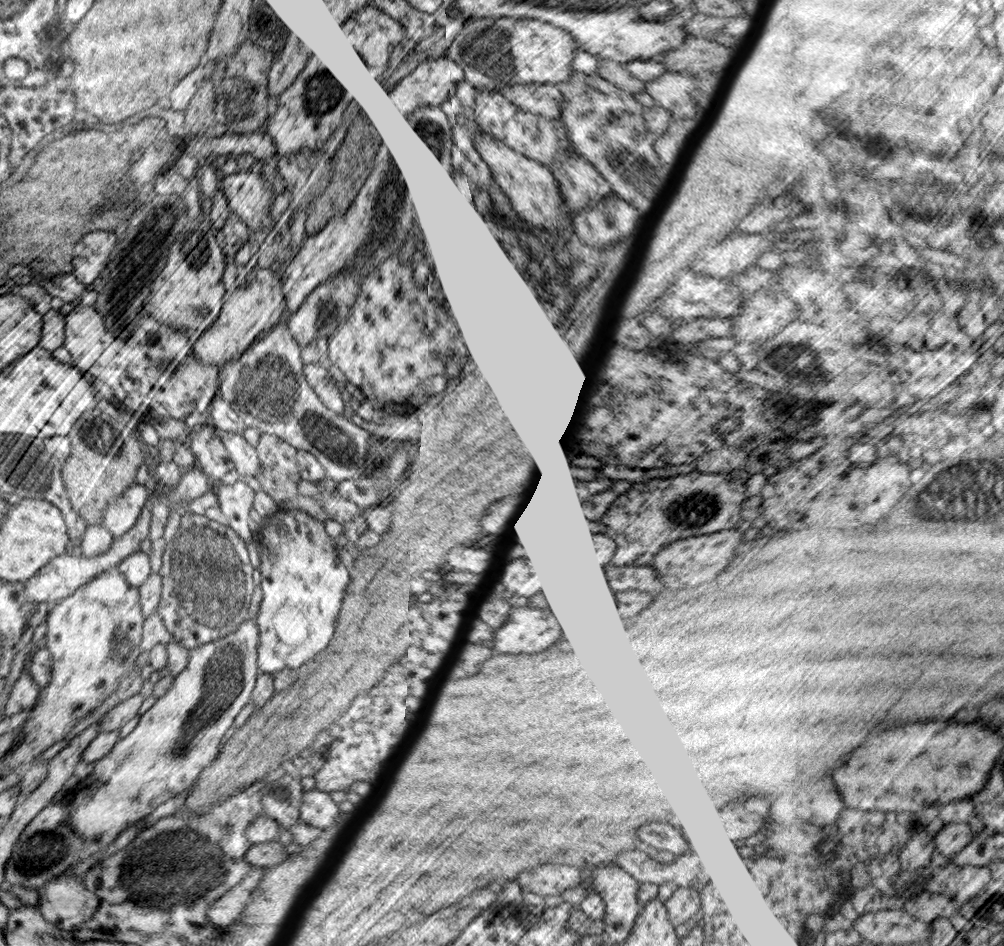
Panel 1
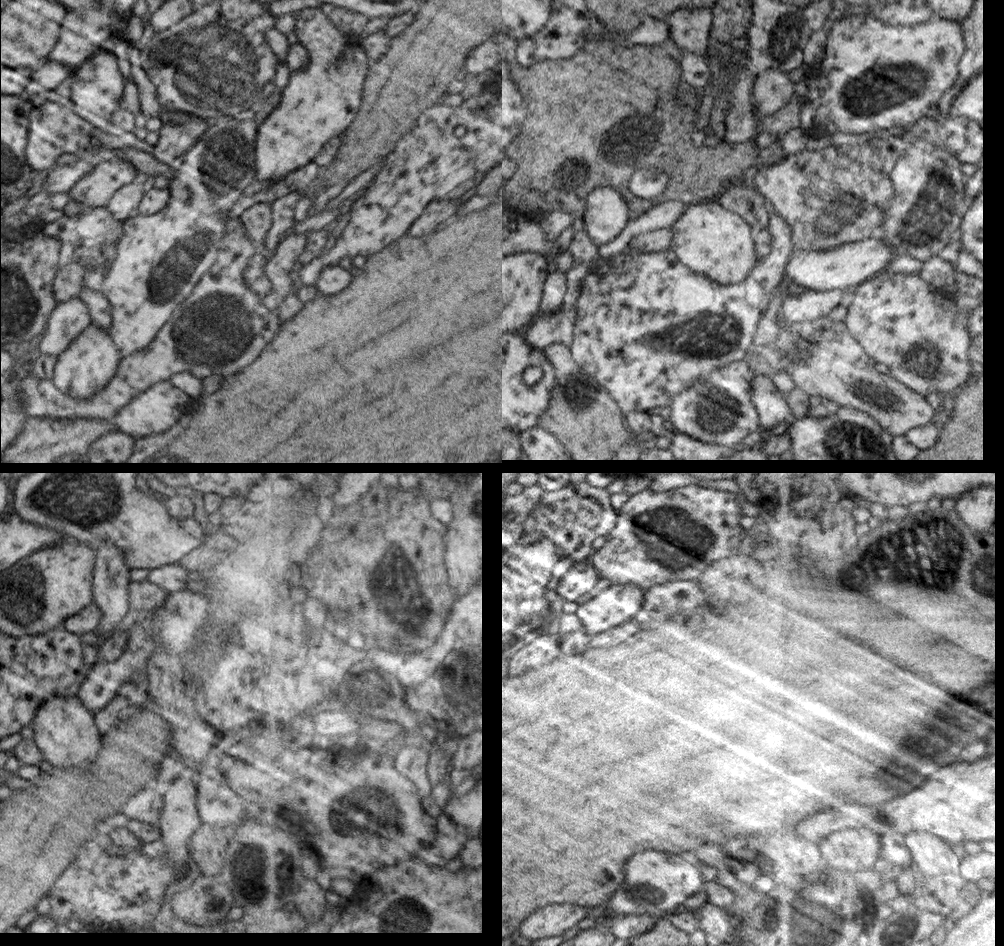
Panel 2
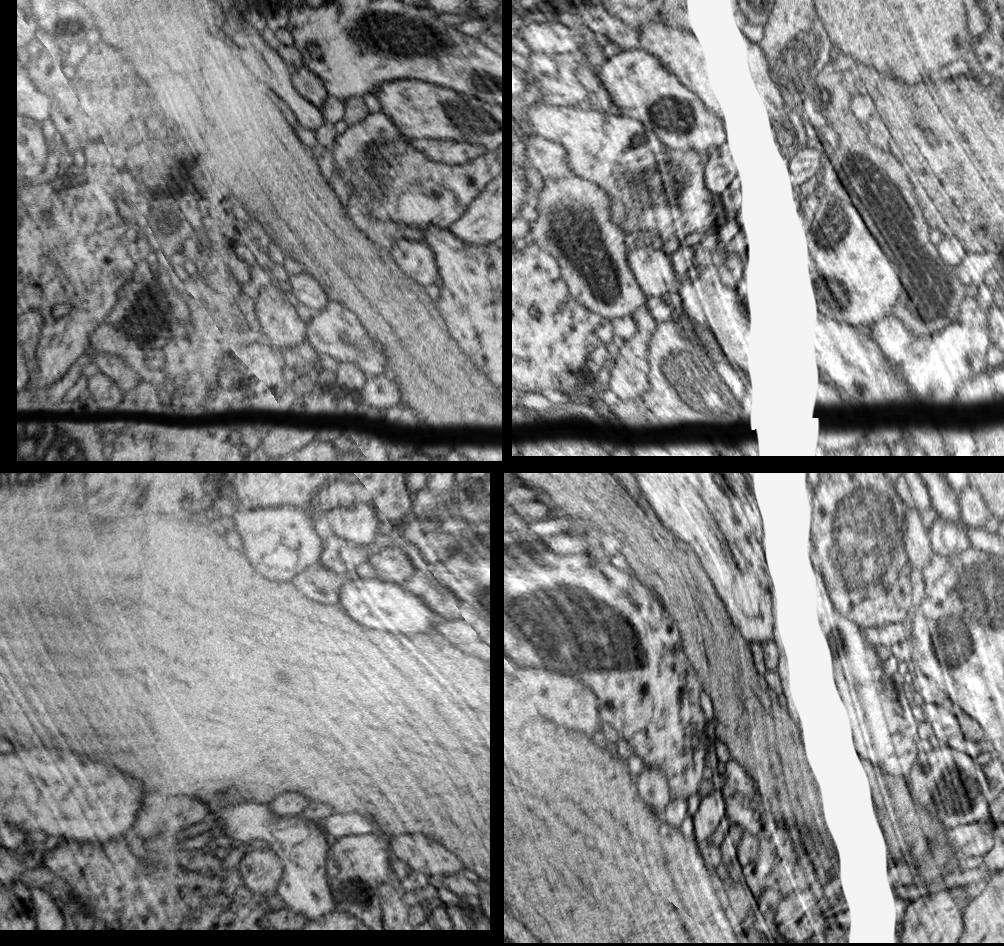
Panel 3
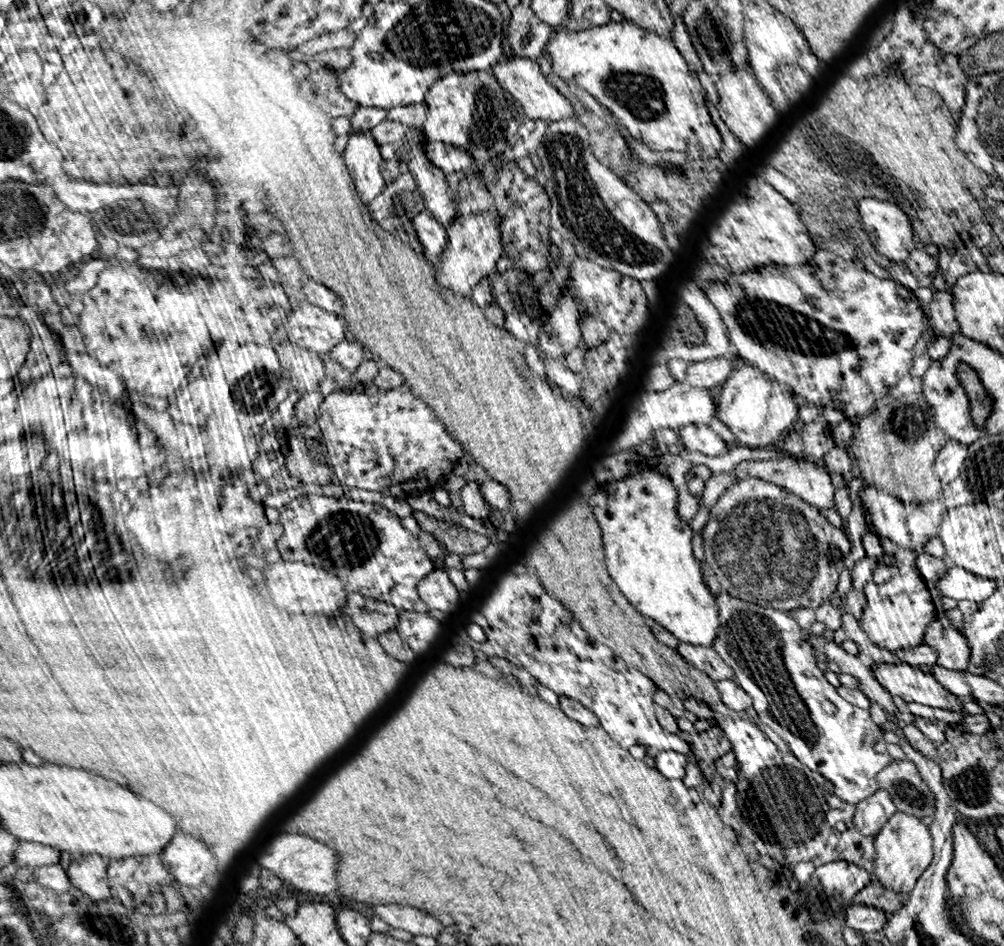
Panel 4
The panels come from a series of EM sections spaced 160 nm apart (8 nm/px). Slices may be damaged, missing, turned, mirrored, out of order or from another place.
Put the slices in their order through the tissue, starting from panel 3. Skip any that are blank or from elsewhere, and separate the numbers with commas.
3, 1, 4, 2

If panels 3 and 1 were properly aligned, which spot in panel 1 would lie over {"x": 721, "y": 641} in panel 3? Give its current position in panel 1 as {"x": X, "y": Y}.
{"x": 316, "y": 670}

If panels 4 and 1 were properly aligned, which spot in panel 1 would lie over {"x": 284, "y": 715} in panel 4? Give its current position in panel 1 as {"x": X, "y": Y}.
{"x": 743, "y": 663}

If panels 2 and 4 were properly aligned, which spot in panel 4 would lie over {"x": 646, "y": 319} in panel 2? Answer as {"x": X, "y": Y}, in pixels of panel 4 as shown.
{"x": 836, "y": 319}

